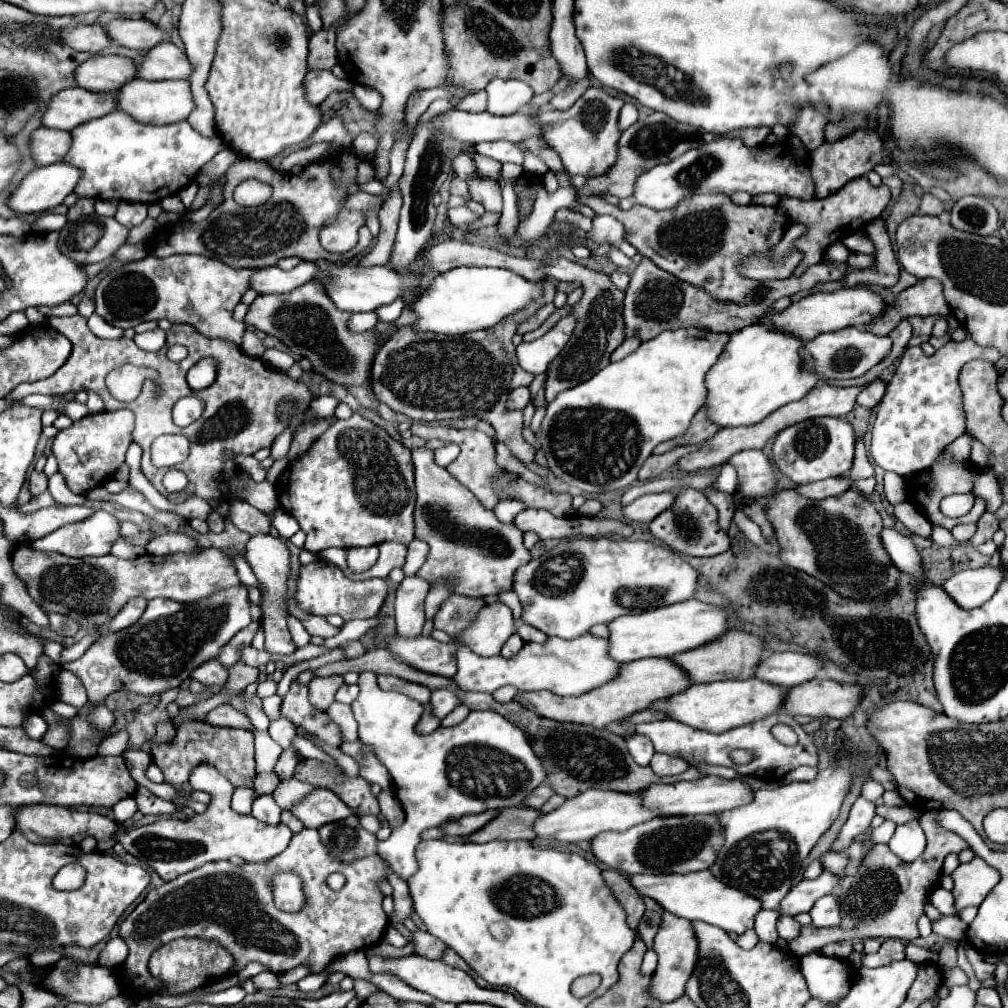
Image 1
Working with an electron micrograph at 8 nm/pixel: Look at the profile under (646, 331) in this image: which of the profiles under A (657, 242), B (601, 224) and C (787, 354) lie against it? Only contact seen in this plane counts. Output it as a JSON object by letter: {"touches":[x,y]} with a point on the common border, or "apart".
{"A":{"touches":[700,286]},"B":"apart","C":{"touches":[742,327]}}

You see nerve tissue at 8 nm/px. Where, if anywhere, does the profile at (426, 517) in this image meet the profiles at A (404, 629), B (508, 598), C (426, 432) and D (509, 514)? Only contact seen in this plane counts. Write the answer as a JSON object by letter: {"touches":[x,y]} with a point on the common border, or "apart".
{"A":{"touches":[426,594]},"B":{"touches":[502,590]},"C":{"touches":[468,489]},"D":{"touches":[499,519]}}

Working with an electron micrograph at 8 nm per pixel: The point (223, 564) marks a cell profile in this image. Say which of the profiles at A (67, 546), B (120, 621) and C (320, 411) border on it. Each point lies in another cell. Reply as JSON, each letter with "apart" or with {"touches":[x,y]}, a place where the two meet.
{"A":{"touches":[63,553]},"B":{"touches":[123,607]},"C":"apart"}

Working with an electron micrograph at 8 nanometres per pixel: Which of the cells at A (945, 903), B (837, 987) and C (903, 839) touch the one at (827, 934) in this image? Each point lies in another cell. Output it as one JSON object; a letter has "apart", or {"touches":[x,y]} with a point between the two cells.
{"A":{"touches":[932,891]},"B":{"touches":[810,952]},"C":{"touches":[919,855]}}

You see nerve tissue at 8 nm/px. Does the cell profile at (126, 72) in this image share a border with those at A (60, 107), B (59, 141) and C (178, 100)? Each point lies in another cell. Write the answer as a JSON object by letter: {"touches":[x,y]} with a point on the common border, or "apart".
{"A":{"touches":[93,91]},"B":"apart","C":{"touches":[124,83]}}

